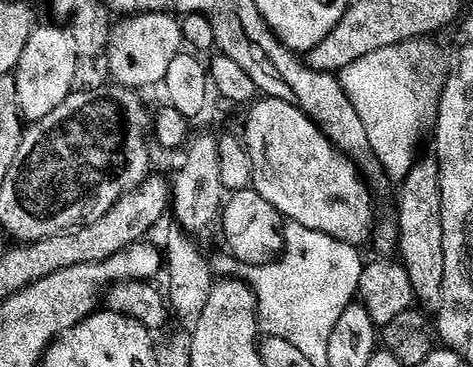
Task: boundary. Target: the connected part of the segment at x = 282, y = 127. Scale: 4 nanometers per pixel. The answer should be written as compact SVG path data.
M265 97L258 100L249 111L243 140L253 164L252 188L279 210L282 218L298 221L303 227L311 227L311 231L323 231L323 235L331 235L348 245L364 246L364 241L366 244L373 236L375 220L373 221L373 197L368 189L370 186L357 164L340 149L334 149L313 118L299 111L299 107L291 107L291 103Z

